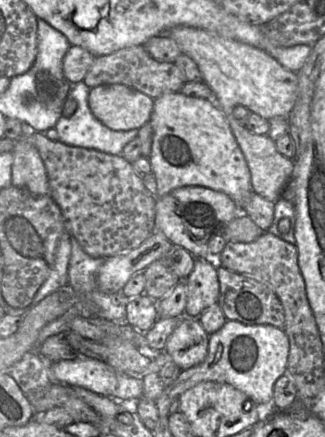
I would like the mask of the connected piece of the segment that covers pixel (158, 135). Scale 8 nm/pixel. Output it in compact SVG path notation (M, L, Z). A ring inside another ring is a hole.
M173 92L154 99L149 120L153 130L148 157L157 181L157 195L162 197L176 188L203 186L230 196L239 207L253 191L251 173L230 125L212 99Z

